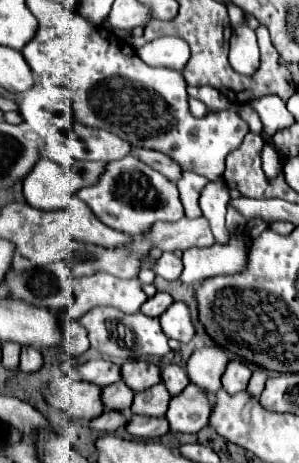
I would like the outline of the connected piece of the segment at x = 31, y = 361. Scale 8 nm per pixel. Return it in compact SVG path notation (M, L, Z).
M21 347L21 365L23 373L35 373L43 367L43 357L37 347Z

